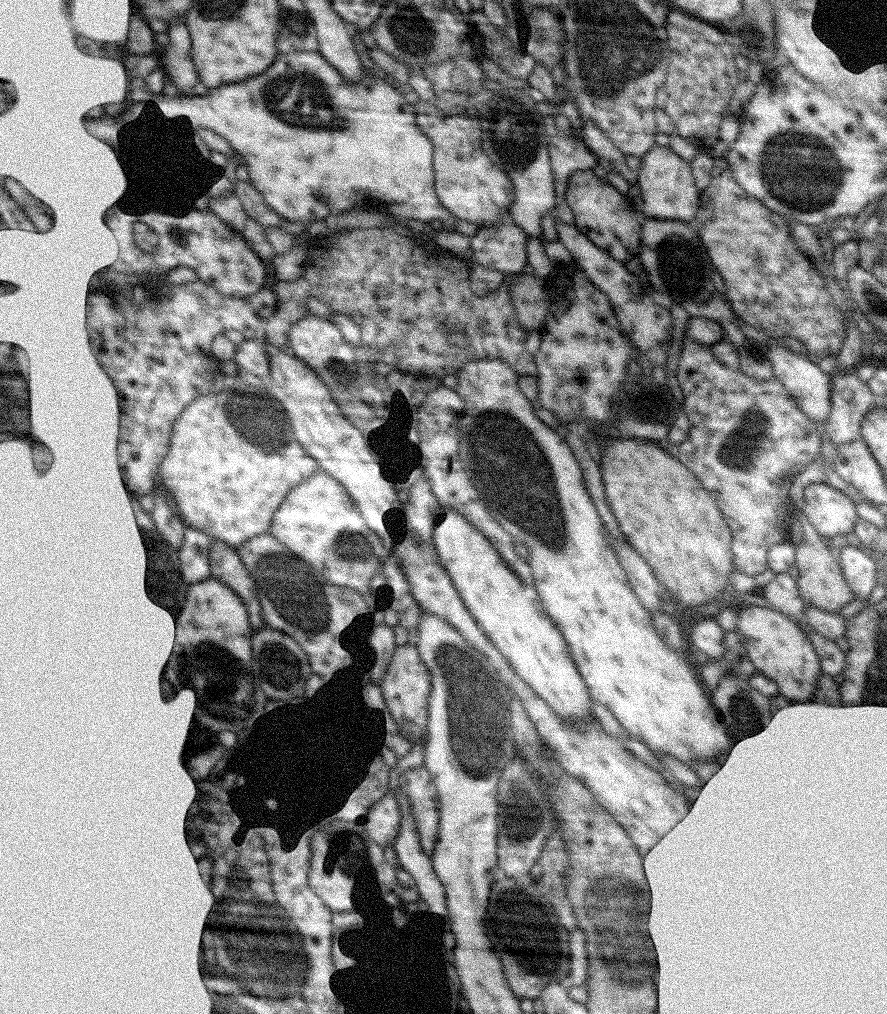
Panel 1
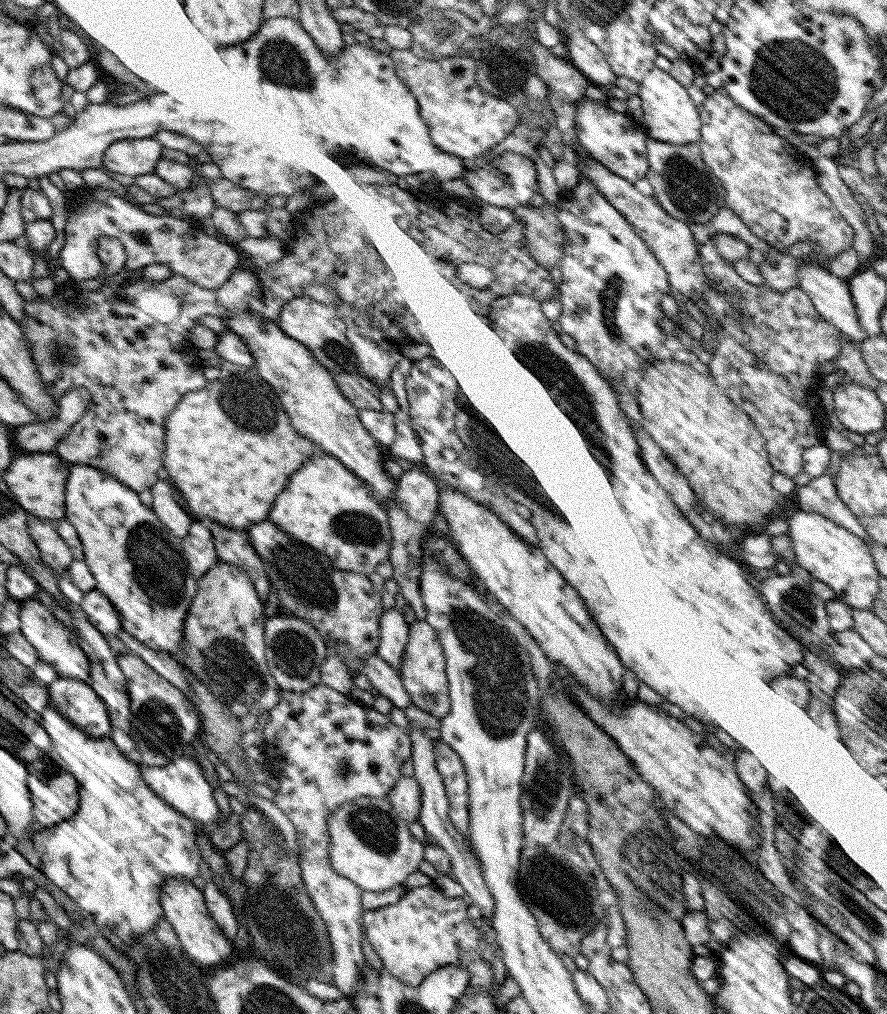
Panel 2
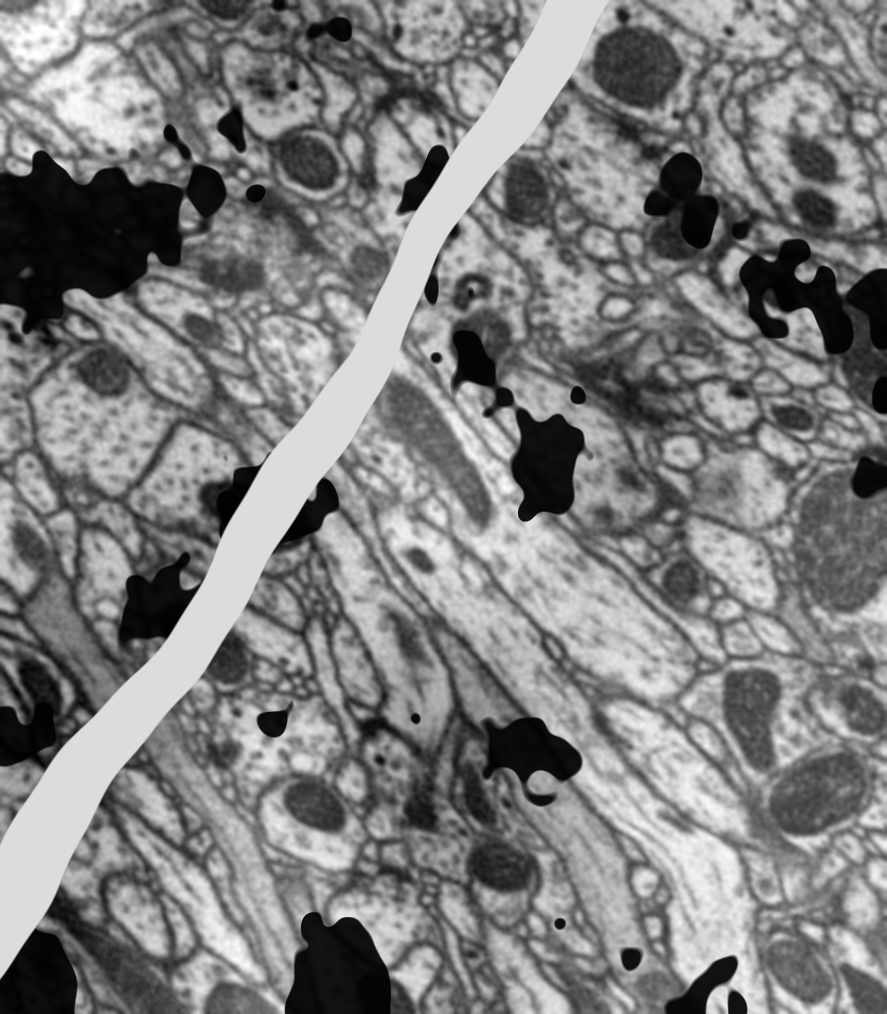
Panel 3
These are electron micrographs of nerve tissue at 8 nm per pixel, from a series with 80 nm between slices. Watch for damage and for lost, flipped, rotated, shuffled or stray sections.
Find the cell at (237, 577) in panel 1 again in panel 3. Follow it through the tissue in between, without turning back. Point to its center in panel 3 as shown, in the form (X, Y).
(115, 516)

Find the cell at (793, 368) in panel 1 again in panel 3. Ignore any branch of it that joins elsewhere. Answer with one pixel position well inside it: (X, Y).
(703, 293)

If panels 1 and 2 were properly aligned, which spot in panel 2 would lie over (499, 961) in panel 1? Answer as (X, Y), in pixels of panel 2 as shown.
(538, 926)

